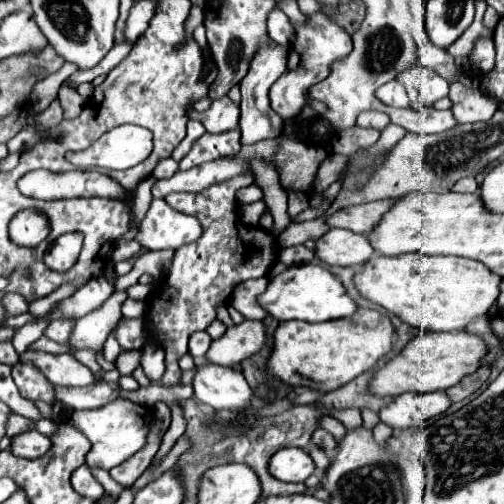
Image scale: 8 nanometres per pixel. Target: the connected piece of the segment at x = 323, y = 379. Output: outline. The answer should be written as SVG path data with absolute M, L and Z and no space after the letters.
M359 309L351 319L337 319L325 323L283 321L275 331L275 349L267 361L269 373L281 381L291 379L291 371L321 383L319 391L333 391L361 373L373 369L383 355L393 349L395 327L387 315L373 309Z

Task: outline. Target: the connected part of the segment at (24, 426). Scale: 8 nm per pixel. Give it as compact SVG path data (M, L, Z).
M13 413L13 419L7 421L7 435L11 435L11 437L21 435L21 433L27 433L31 429L35 429L35 421L29 421L29 419L19 417L15 413Z

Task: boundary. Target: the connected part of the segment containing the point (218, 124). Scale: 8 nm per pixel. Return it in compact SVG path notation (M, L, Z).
M229 97L217 99L203 113L197 113L197 121L203 123L207 133L227 133L239 129L239 107L229 101Z

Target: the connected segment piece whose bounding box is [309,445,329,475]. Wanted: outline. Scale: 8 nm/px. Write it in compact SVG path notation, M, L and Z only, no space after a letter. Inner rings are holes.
M313 445L313 447L309 449L309 453L313 455L313 461L315 461L315 465L317 465L317 471L323 475L323 471L327 469L327 463L329 463L329 455L327 455L323 449L319 449L317 445Z

